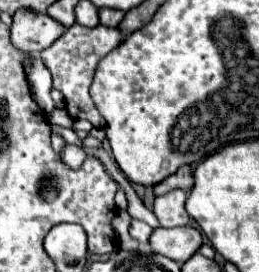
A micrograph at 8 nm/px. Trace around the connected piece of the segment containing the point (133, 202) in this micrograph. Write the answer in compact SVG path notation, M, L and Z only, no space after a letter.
M84 147L84 151L86 151L88 155L98 157L98 159L104 163L104 167L106 167L107 172L111 176L114 176L113 179L121 185L120 187L125 191L127 196L129 206L127 208L127 212L130 216L133 219L147 223L153 229L158 228L160 225L156 216L142 203L135 190L132 188L131 183L128 182L121 170L116 169L116 165L114 165L114 163L112 163L112 159L108 157L108 153L106 153L104 149L86 149L86 147Z

